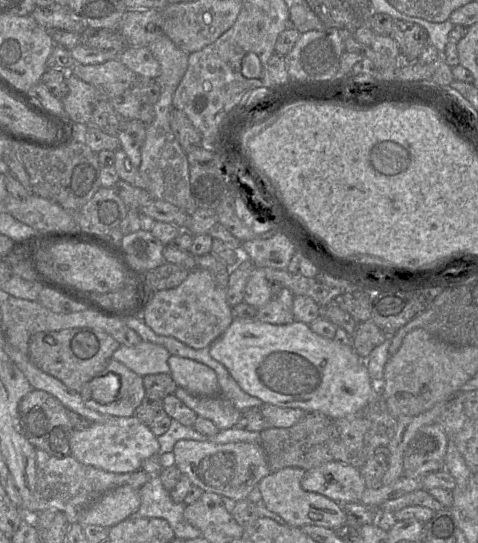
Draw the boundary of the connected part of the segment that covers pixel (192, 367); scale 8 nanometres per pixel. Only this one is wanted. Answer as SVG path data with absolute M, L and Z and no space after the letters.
M170 355L170 375L178 387L197 396L212 397L220 392L215 371L190 358Z

